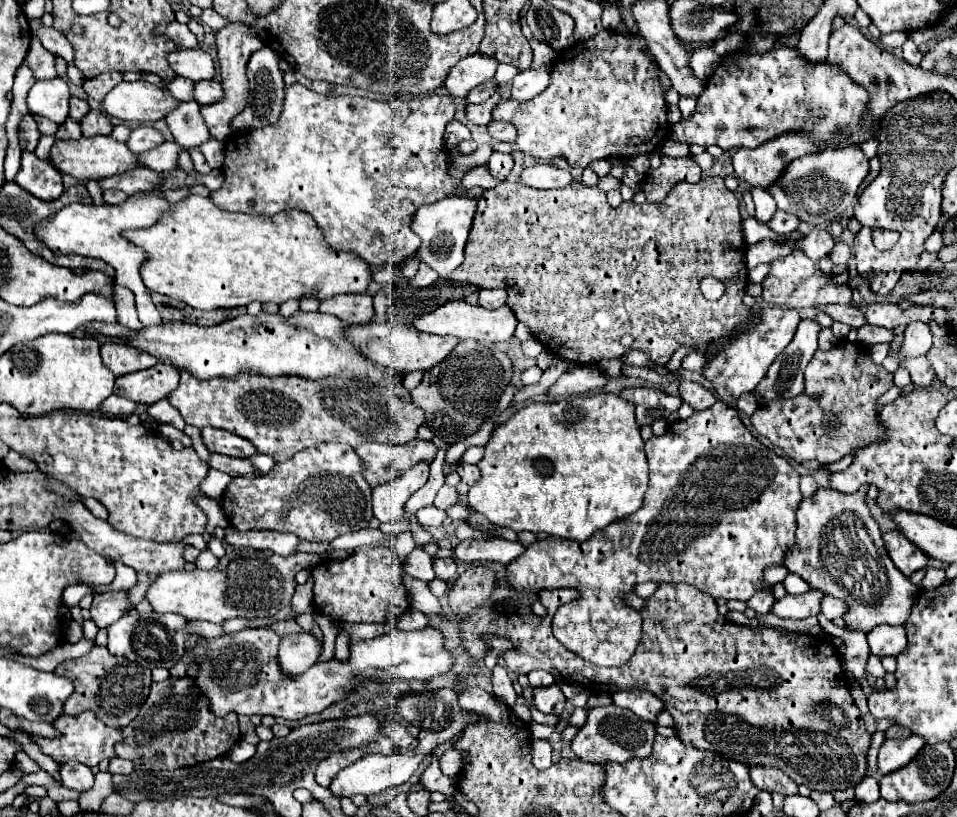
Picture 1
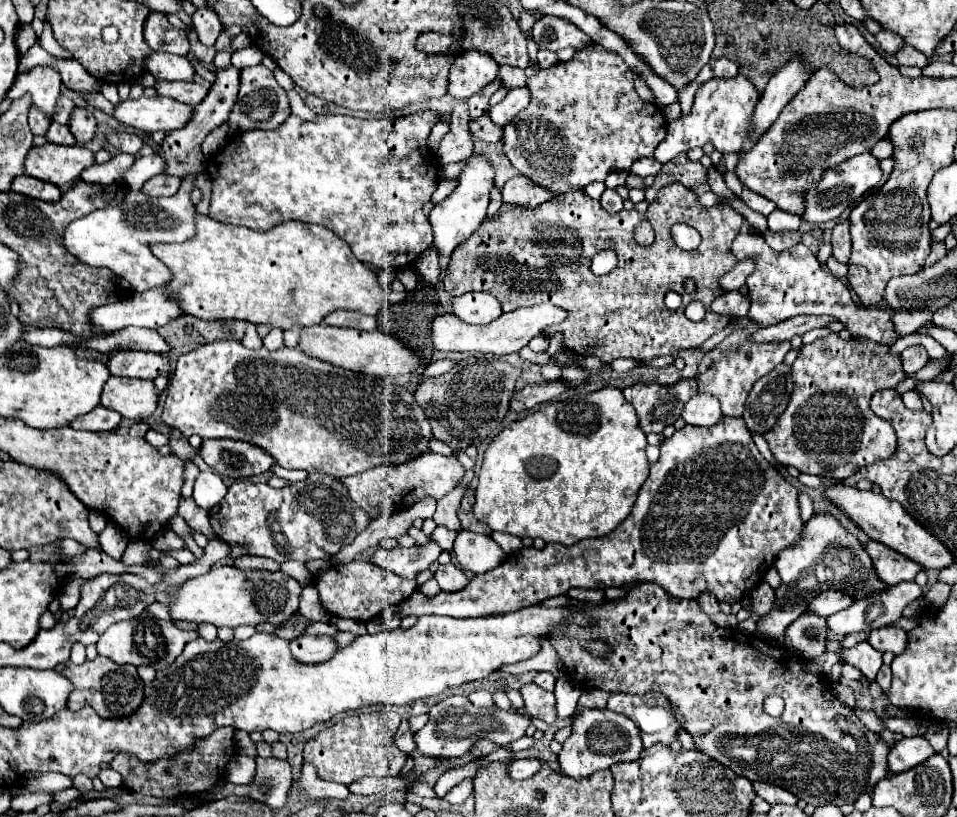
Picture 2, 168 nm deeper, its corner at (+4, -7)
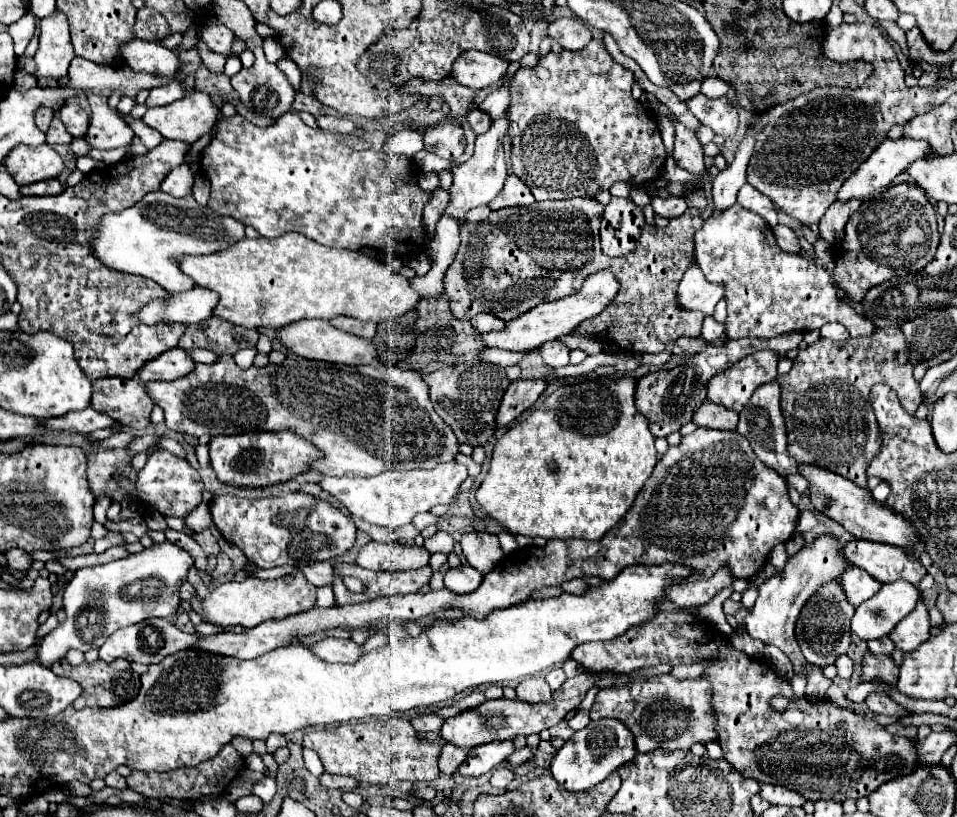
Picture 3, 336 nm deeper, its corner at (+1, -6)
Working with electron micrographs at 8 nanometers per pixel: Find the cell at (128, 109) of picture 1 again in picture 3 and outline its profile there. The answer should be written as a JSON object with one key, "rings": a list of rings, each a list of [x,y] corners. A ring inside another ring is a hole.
{"rings":[[[193,91],[193,93],[185,95],[183,99],[163,105],[163,107],[151,107],[143,115],[143,123],[147,127],[159,131],[165,139],[177,139],[177,141],[185,141],[185,143],[195,143],[201,135],[209,133],[211,127],[215,125],[215,121],[217,121],[217,109],[211,103],[211,97],[201,91]]]}

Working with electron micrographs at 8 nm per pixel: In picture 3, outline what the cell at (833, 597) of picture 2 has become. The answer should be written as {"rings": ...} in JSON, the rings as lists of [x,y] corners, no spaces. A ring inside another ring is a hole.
{"rings":[[[849,567],[841,575],[841,589],[843,589],[847,601],[851,601],[851,605],[857,607],[863,601],[867,601],[869,597],[873,597],[881,589],[881,583],[875,581],[869,573],[863,573],[863,569]]]}

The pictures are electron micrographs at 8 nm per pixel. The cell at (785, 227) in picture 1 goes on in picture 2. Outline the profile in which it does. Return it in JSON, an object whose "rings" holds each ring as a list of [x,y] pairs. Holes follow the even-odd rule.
{"rings":[[[774,210],[770,216],[768,216],[768,228],[772,230],[798,230],[800,228],[800,218],[796,218],[794,214],[788,214],[788,212],[782,212],[782,210]]]}

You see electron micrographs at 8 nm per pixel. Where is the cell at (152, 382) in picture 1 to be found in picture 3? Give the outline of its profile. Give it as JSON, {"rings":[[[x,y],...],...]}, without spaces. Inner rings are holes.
{"rings":[[[105,377],[105,379],[95,379],[93,381],[93,399],[91,399],[91,407],[107,413],[109,417],[113,417],[117,423],[127,425],[131,429],[145,429],[151,419],[151,409],[153,409],[153,401],[151,397],[147,397],[147,389],[143,383],[139,383],[137,379],[125,379],[125,377]]]}

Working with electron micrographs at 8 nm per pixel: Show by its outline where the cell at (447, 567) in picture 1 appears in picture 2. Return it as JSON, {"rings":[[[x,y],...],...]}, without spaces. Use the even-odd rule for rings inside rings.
{"rings":[[[454,564],[440,566],[440,568],[436,570],[434,578],[438,580],[438,584],[440,584],[440,588],[442,588],[444,592],[458,592],[458,590],[466,588],[466,584],[468,584],[466,574],[464,574],[458,566],[454,566]]]}

